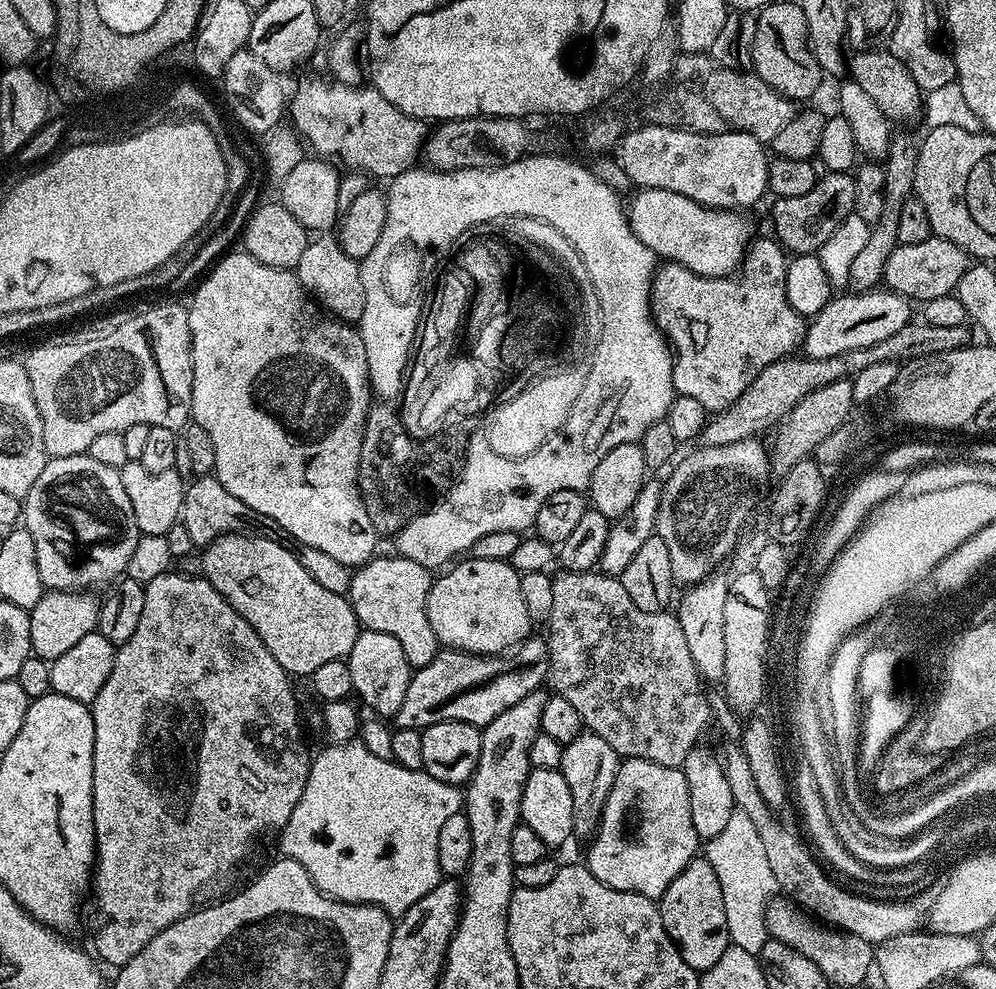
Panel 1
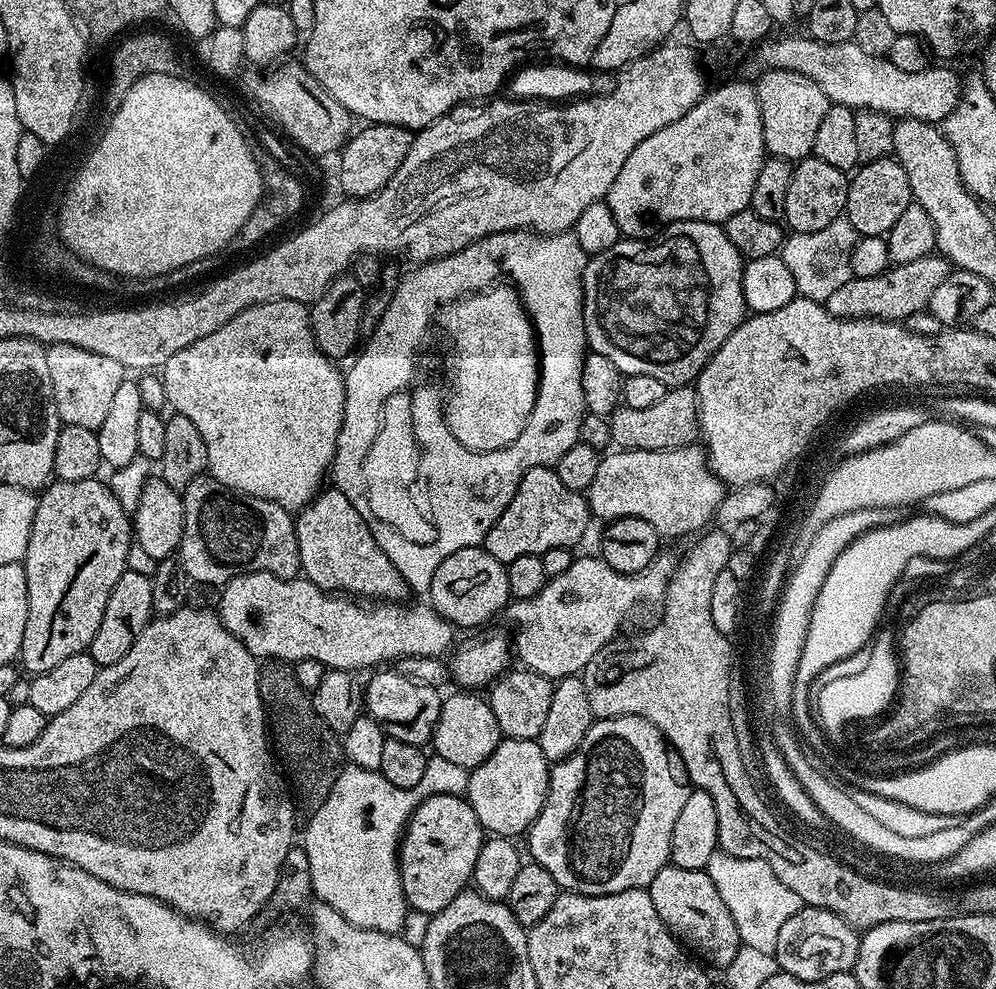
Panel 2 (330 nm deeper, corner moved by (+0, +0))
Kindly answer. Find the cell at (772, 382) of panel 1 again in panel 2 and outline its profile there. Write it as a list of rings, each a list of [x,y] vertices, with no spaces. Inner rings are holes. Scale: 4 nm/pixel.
[[[692,386],[669,388],[655,406],[643,410],[619,407],[608,420],[612,444],[617,449],[630,451],[672,451],[687,448],[698,440],[698,409],[696,390]]]

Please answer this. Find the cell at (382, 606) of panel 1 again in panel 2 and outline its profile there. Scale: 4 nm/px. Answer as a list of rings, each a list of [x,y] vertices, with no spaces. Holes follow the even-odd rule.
[[[328,487],[295,517],[303,575],[323,592],[351,594],[356,598],[379,598],[384,602],[403,601],[410,589],[402,574],[398,574],[394,562],[382,554],[378,542],[374,542],[374,534],[370,534],[370,526],[366,526],[362,514],[354,510],[350,498],[346,498],[339,488]]]

